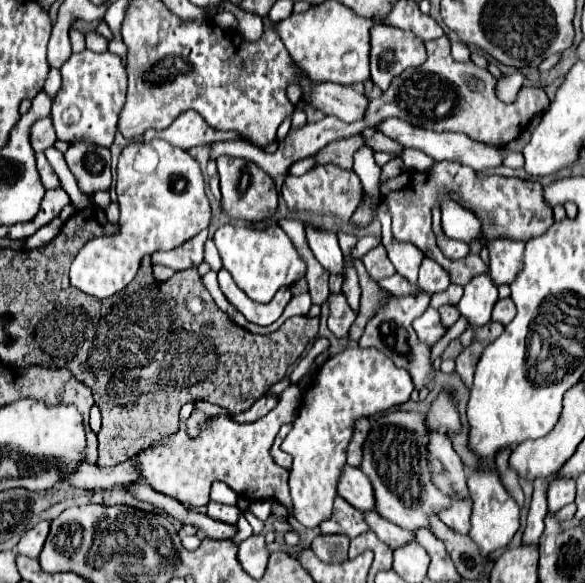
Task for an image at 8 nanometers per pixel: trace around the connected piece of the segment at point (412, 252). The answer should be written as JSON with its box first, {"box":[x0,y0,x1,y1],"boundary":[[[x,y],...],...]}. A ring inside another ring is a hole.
{"box":[377,204,425,282],"boundary":[[[383,204],[379,206],[377,218],[383,226],[383,246],[387,248],[387,254],[391,258],[395,270],[401,276],[405,276],[409,282],[417,282],[417,272],[419,272],[421,260],[425,258],[425,254],[417,246],[413,246],[411,242],[395,240],[395,236],[391,232],[391,216],[385,212]]]}

